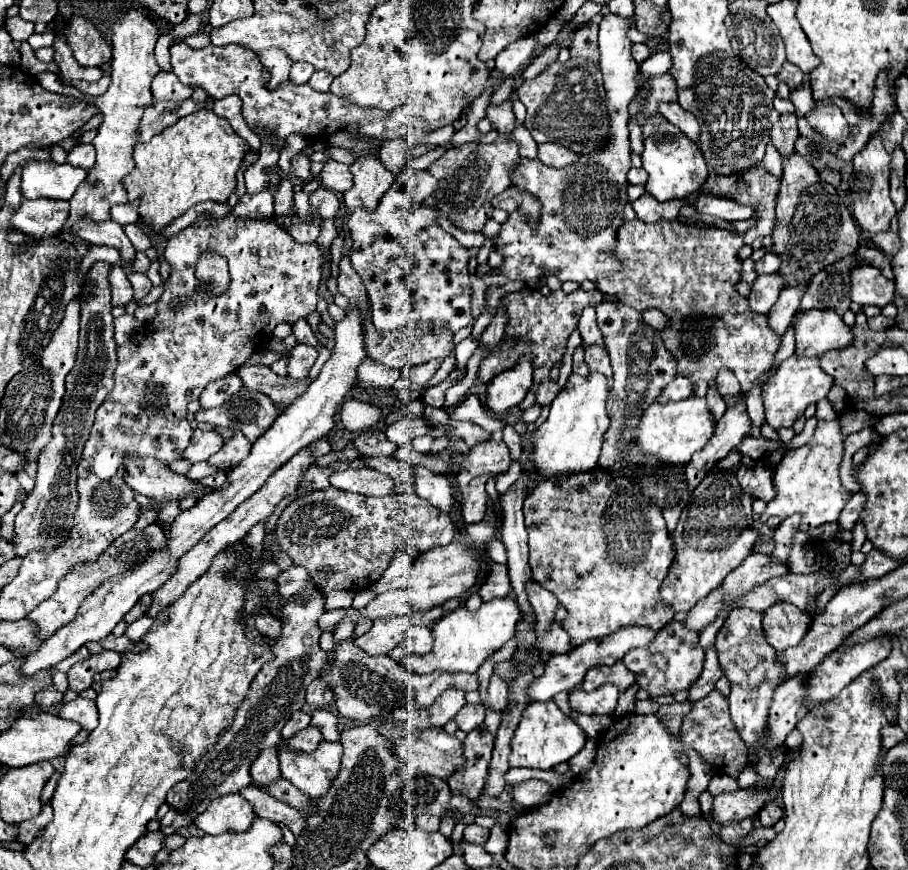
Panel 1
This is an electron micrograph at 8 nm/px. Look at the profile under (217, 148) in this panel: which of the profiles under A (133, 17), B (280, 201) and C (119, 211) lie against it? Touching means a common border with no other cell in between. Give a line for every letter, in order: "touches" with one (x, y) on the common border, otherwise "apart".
A: touches (129, 173)
B: apart
C: touches (137, 209)

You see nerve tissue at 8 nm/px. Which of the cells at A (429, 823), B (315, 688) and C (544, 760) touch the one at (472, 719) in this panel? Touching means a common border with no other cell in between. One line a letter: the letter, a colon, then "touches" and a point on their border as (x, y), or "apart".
A: apart
B: apart
C: apart

